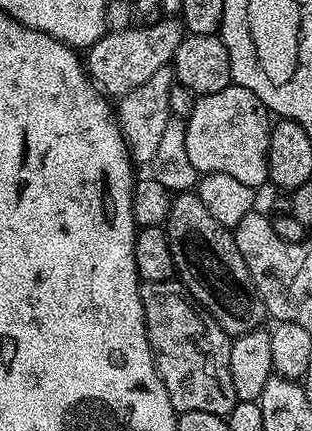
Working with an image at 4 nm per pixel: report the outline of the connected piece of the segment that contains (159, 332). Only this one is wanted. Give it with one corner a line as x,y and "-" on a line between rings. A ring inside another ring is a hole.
177,278
142,283
138,292
144,305
146,336
154,355
154,368
160,381
164,381
164,389
168,389
168,401
172,401
175,412
230,415
240,401
232,386
231,336

